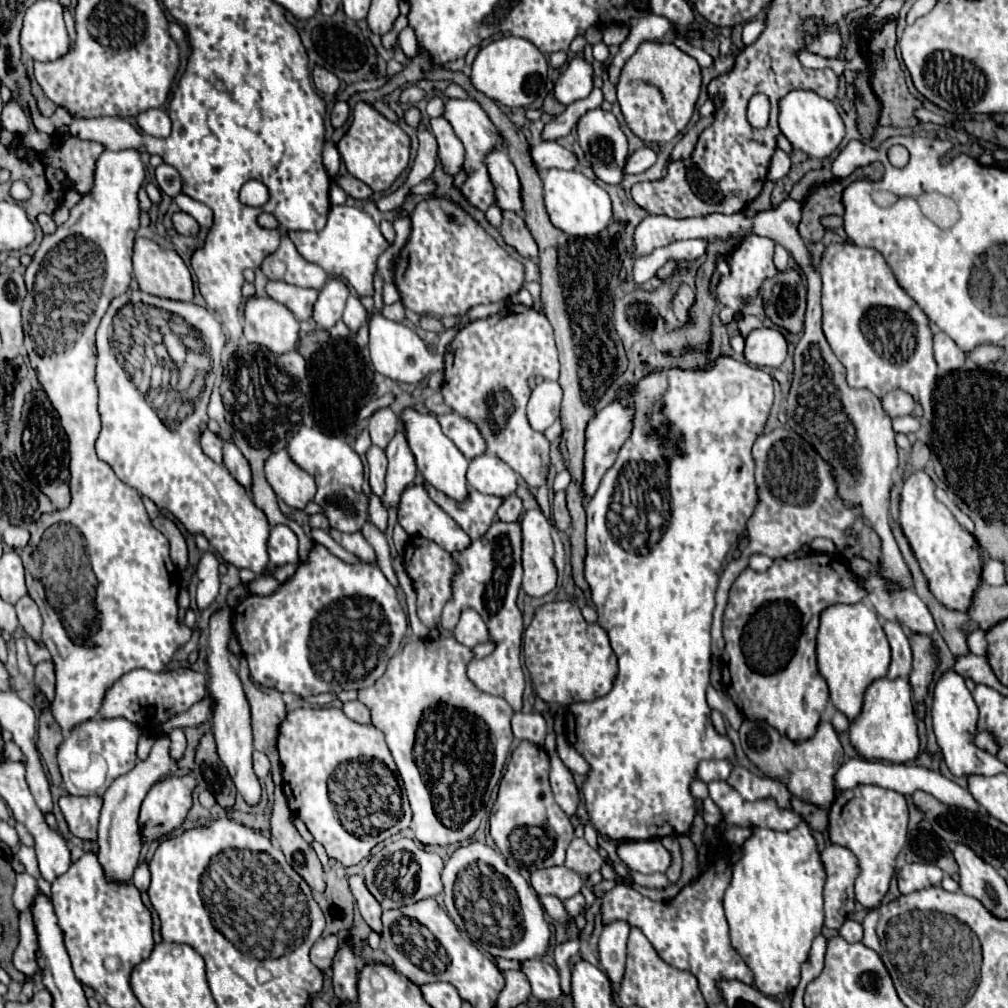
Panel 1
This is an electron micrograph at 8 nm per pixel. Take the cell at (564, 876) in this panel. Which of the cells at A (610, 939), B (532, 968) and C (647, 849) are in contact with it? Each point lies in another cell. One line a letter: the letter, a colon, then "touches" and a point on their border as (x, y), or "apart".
A: apart
B: apart
C: apart

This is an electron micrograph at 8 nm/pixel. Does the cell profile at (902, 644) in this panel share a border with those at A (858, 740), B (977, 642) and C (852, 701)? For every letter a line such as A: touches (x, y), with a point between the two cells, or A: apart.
A: touches (897, 677)
B: apart
C: touches (889, 646)

